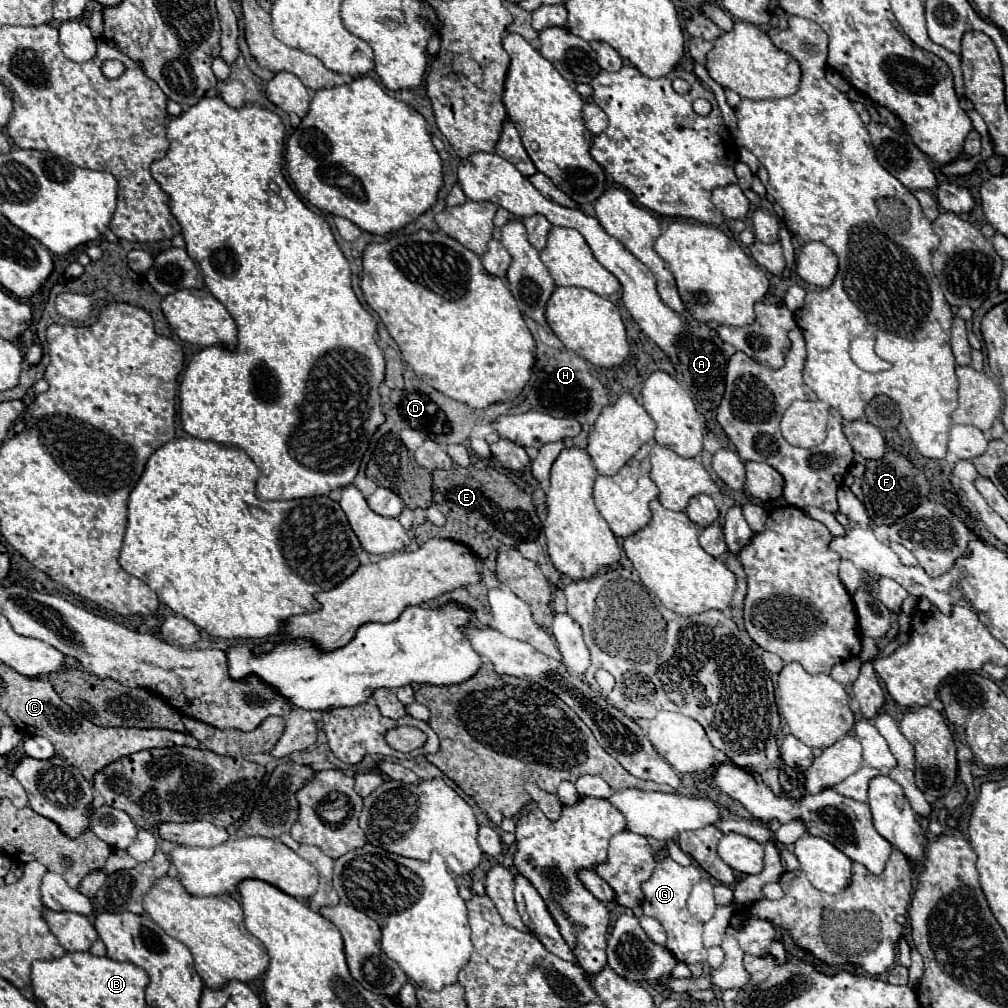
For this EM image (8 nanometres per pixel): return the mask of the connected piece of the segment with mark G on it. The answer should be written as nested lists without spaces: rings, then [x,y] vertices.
[[[664,857],[654,875],[642,885],[644,891],[644,915],[650,915],[654,919],[658,919],[666,933],[668,933],[668,943],[666,949],[670,953],[674,953],[674,957],[686,965],[690,963],[704,963],[706,961],[706,947],[702,945],[702,923],[690,915],[688,907],[686,907],[686,899],[692,891],[692,887],[700,881],[700,867],[698,865],[688,865],[682,867],[678,865],[674,859]]]

